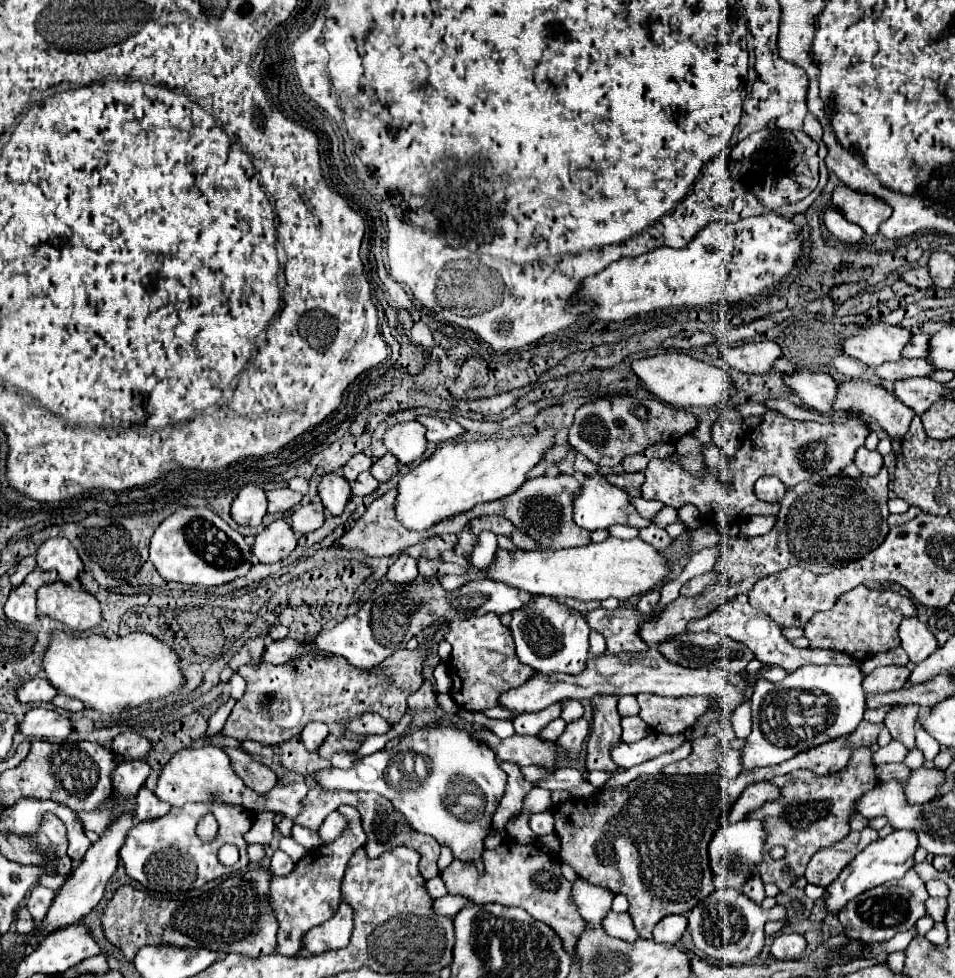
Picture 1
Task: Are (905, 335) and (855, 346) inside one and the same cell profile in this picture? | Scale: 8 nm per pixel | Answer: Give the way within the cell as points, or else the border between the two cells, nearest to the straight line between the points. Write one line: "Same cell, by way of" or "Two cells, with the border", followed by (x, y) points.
Same cell, by way of (875, 344)

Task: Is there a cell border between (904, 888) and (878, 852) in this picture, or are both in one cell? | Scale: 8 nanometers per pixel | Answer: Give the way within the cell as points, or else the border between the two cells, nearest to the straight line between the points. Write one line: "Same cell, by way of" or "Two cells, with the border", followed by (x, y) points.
Two cells, with the border (838, 914), (846, 907), (850, 900), (890, 880), (903, 878), (906, 872), (913, 868)

